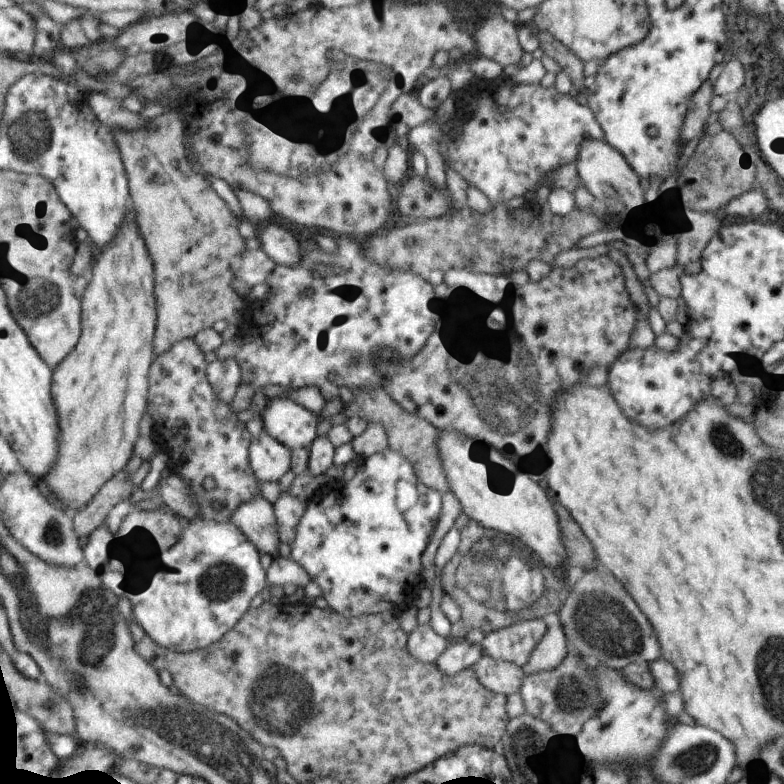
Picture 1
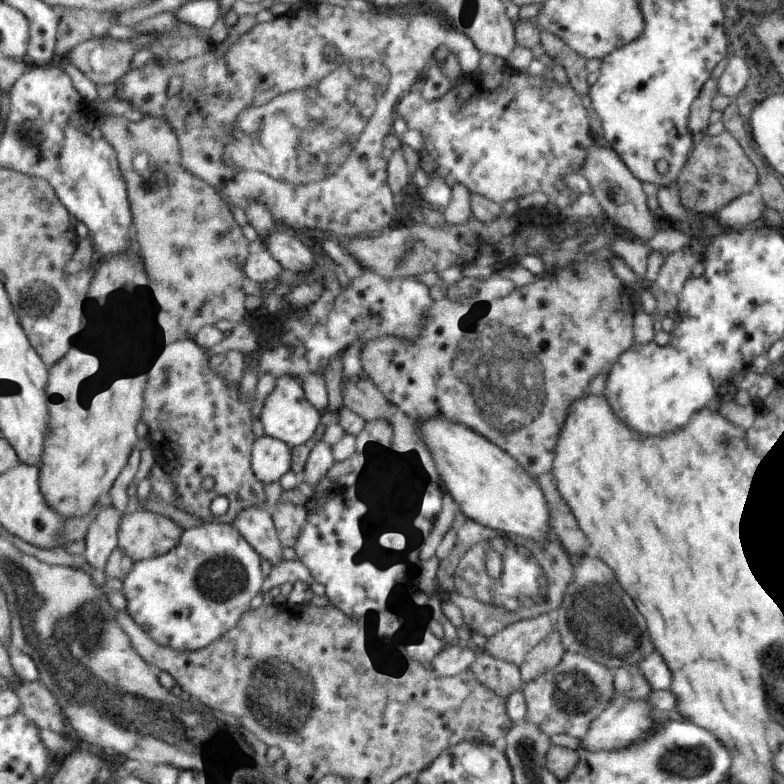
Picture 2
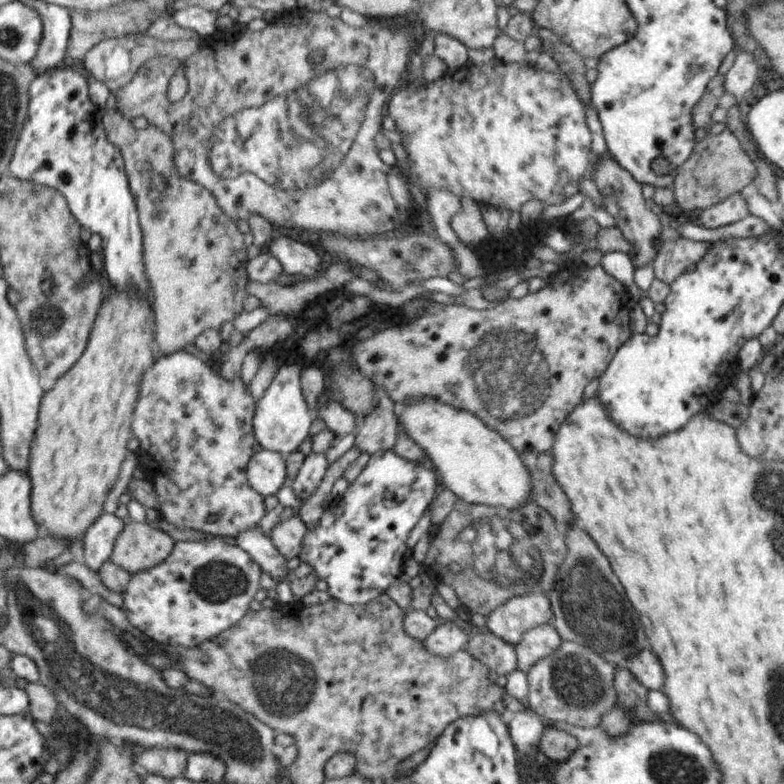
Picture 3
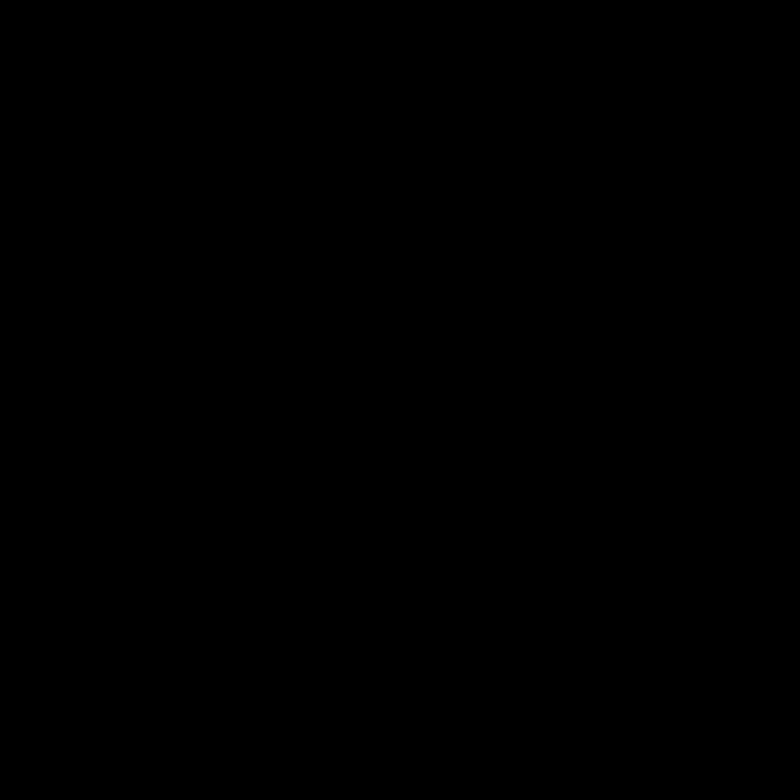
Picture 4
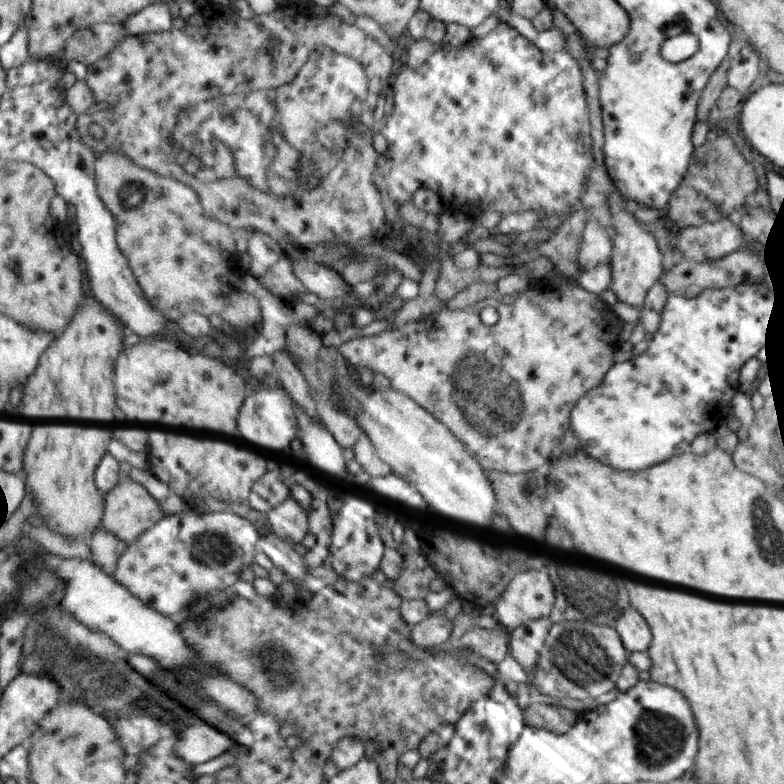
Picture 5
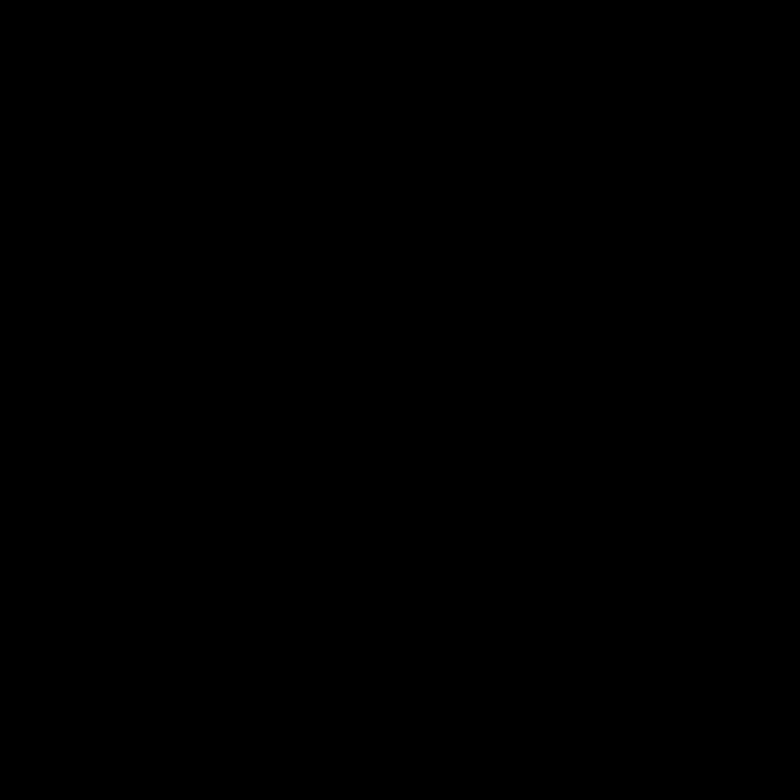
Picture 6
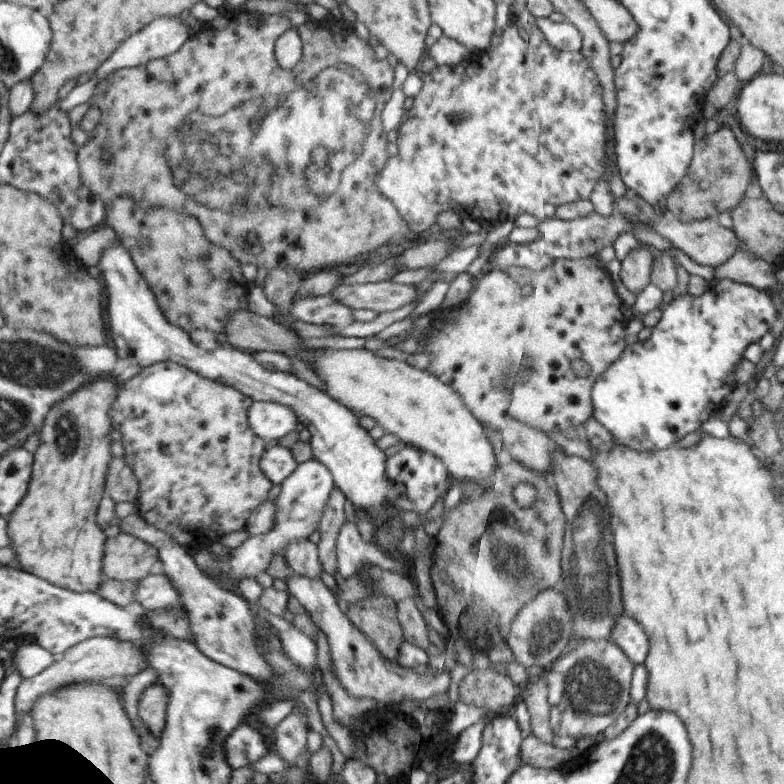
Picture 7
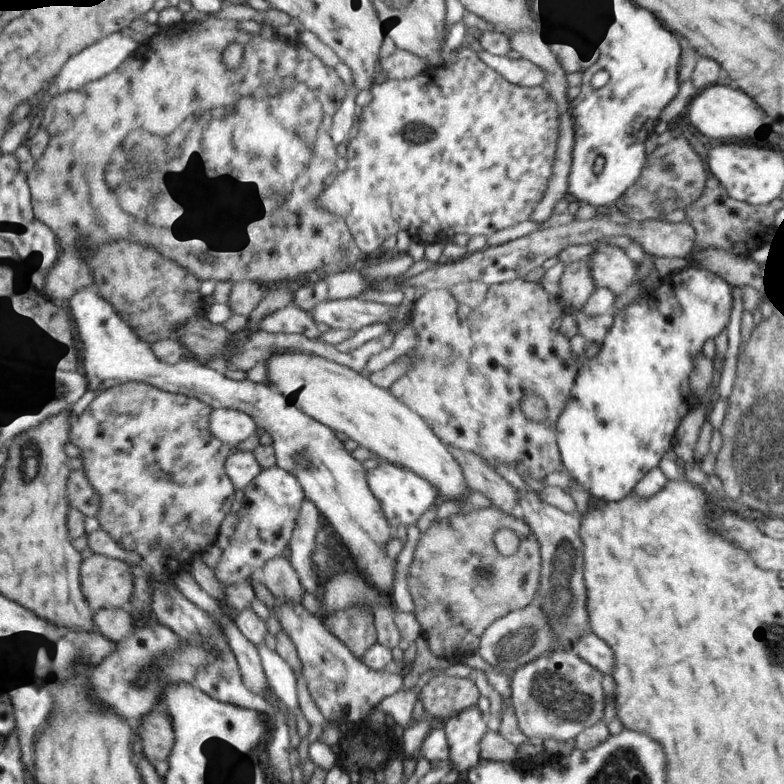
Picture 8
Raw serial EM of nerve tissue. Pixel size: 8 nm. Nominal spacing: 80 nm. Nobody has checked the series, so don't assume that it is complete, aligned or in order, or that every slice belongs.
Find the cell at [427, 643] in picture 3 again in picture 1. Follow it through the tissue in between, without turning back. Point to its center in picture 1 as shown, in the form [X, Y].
[457, 658]

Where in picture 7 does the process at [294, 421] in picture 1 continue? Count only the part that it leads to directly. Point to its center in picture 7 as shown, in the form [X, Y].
[271, 421]

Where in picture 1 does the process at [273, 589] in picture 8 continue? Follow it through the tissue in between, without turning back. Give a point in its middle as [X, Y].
[289, 510]

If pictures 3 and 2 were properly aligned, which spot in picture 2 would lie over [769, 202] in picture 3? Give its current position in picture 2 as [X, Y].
[775, 208]

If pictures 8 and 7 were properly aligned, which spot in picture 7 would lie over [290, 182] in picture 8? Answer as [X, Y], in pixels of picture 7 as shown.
[335, 171]

